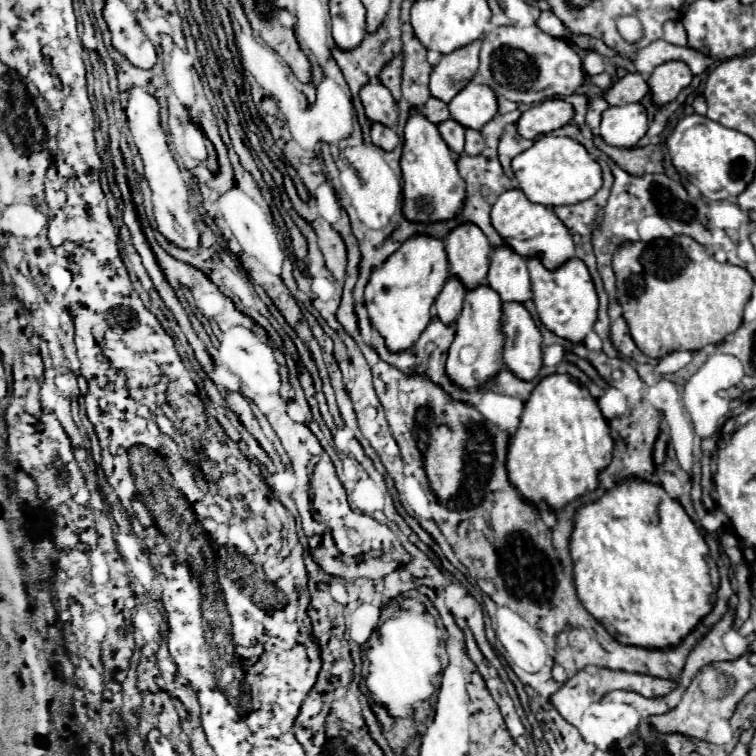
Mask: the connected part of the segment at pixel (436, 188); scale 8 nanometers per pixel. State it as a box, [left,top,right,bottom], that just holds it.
[402,106,464,222]

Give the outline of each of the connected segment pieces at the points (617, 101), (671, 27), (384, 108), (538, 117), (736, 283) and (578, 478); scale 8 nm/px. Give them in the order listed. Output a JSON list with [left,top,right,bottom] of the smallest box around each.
[[606,72,650,106],[664,20,688,46],[360,78,398,126],[516,98,576,138],[612,236,754,358],[506,374,612,512]]

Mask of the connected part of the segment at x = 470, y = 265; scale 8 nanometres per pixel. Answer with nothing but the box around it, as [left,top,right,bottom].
[444,222,492,288]

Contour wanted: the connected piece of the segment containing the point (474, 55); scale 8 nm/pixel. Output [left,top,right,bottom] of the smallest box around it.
[430,40,480,102]

